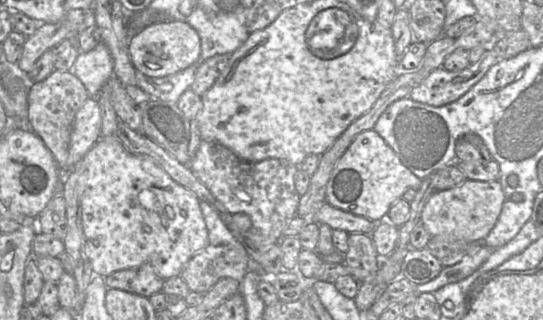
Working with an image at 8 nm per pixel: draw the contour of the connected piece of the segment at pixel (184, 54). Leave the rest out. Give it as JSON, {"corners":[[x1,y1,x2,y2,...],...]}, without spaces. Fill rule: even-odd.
{"corners":[[166,20,154,23,136,34,129,42,133,66,146,76,157,78,177,73,194,64,201,52,201,41,196,30,180,21]]}

